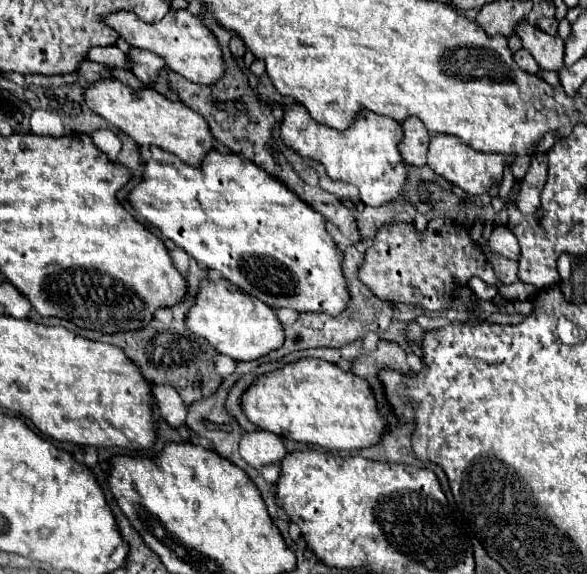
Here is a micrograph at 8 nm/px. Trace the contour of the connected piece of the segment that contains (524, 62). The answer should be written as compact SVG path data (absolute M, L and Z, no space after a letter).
M521 49L521 51L517 51L517 53L513 53L513 61L519 65L519 69L523 69L523 71L527 71L527 73L541 73L541 69L537 69L537 63L533 61L533 57L525 51L525 49Z

